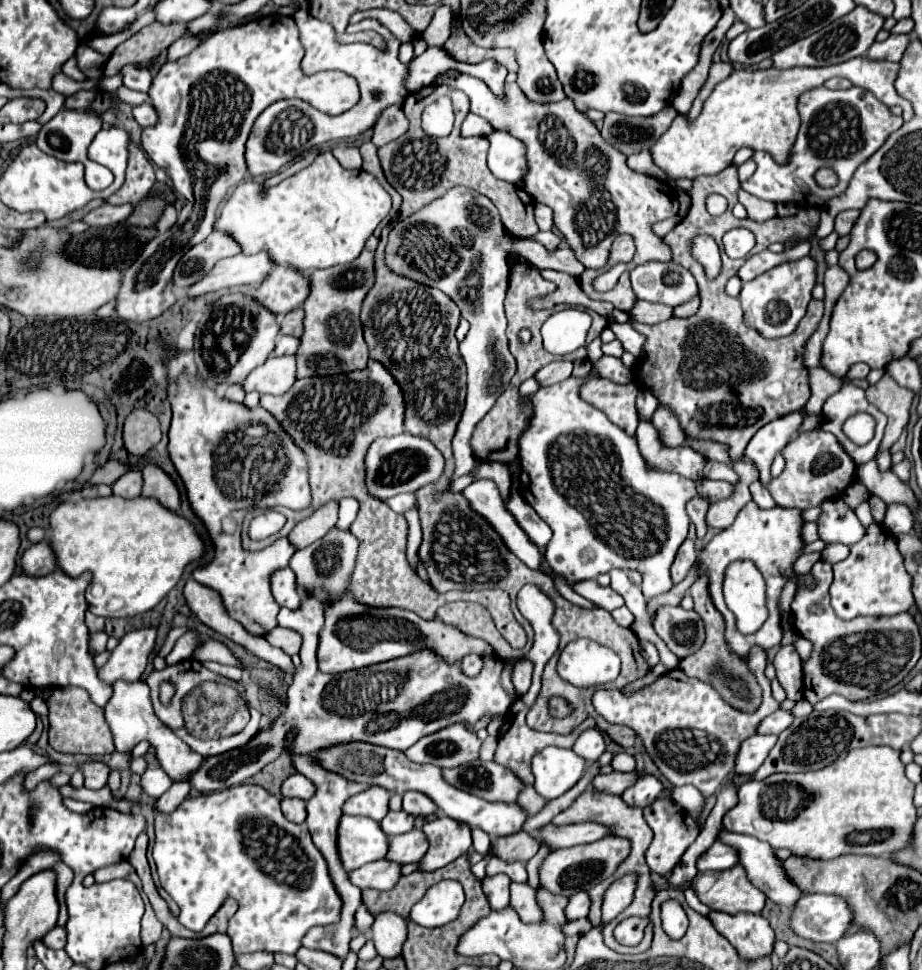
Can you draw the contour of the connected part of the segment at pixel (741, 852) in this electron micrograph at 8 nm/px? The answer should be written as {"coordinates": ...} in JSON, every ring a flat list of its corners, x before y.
{"coordinates":[[726,828,720,830,720,834,718,834,716,840,718,840,718,842,724,842,726,846,730,846,730,848,734,848,734,850,738,852,738,862,744,866,744,870,746,870,746,874,748,874,748,880,750,880,758,890,762,890,770,900,774,900,774,902,778,902,778,904,784,904,784,906,788,906,788,908,792,908,794,902,798,902,798,898,802,896,802,892,800,892,794,884,790,884,790,880,786,878,786,874,782,874,782,866,780,866,778,858,774,856,774,850,772,850,766,842,762,842,762,840,758,840,758,838,744,836,744,834,728,832]]}

